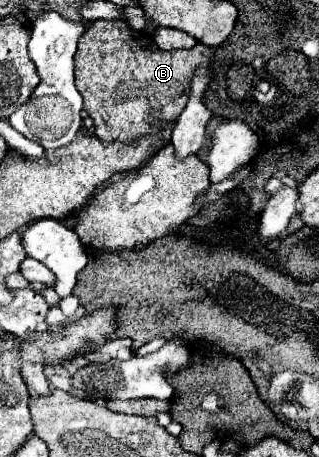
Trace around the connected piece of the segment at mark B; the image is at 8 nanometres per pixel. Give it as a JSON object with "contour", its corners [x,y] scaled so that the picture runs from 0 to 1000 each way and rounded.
{"contour":[[[292,46],[266,77],[248,90],[248,107],[235,116],[235,186],[260,208],[260,239],[292,256],[298,295],[323,309],[379,309],[417,313],[429,300],[486,295],[530,265],[549,265],[586,230],[592,217],[592,182],[605,155],[630,142],[636,125],[655,116],[655,103],[618,94],[605,107],[549,107],[511,112],[480,94],[480,77],[467,68],[423,68],[392,46]]]}

